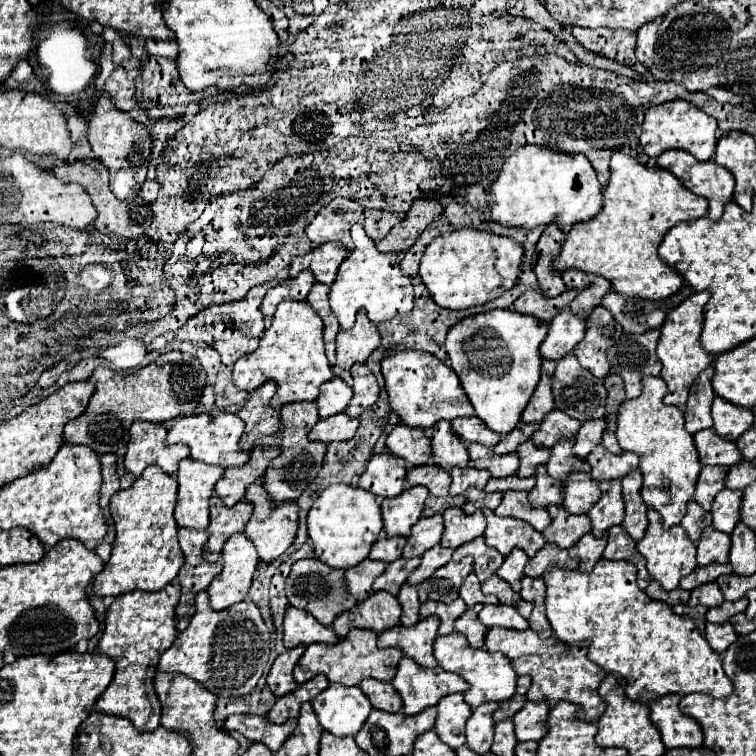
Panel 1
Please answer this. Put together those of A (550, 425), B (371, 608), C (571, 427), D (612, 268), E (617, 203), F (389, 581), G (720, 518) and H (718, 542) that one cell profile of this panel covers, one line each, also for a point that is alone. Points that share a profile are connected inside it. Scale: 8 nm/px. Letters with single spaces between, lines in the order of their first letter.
A C
B
D E
F
G
H

